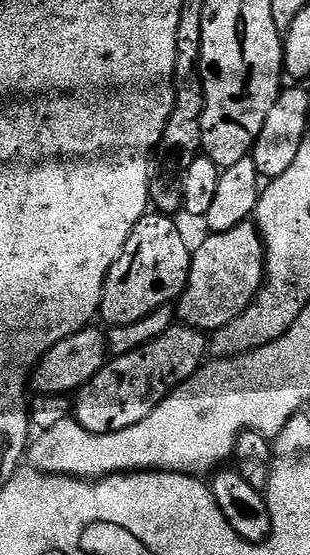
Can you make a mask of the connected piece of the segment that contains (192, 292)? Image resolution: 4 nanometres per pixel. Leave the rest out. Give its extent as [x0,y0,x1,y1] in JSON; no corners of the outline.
[176,220,266,335]

